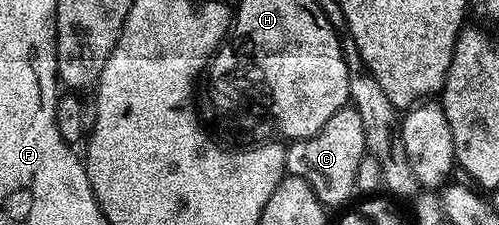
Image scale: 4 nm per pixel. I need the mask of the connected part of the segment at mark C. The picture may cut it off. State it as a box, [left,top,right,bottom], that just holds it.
[285,105,365,208]

